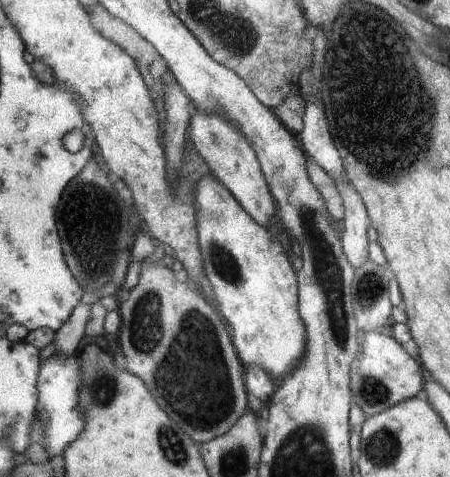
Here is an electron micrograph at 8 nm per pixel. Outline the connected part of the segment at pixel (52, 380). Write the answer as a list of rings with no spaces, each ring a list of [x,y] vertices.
[[[75,354],[71,357],[65,355],[51,356],[41,368],[37,377],[38,405],[37,413],[43,425],[43,449],[49,459],[61,457],[69,443],[79,439],[81,431],[85,429],[85,415],[79,409],[79,385],[83,383],[79,371],[79,359]]]

